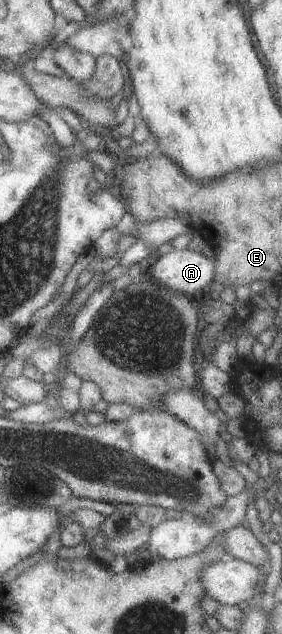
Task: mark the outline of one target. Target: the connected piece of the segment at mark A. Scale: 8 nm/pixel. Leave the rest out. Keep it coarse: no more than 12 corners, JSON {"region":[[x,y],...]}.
{"region":[[174,249],[145,265],[144,275],[196,297],[212,286],[207,251]]}

